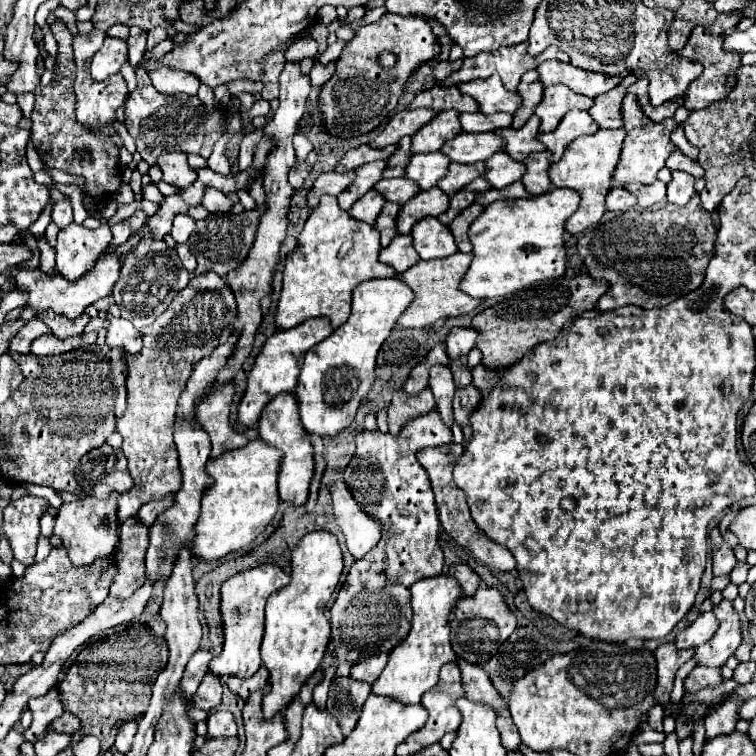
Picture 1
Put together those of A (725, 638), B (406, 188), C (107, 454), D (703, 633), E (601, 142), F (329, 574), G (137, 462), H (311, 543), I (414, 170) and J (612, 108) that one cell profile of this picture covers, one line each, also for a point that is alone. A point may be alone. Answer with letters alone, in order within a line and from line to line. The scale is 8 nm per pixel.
A
B
C
D
E
F H
G
I
J

